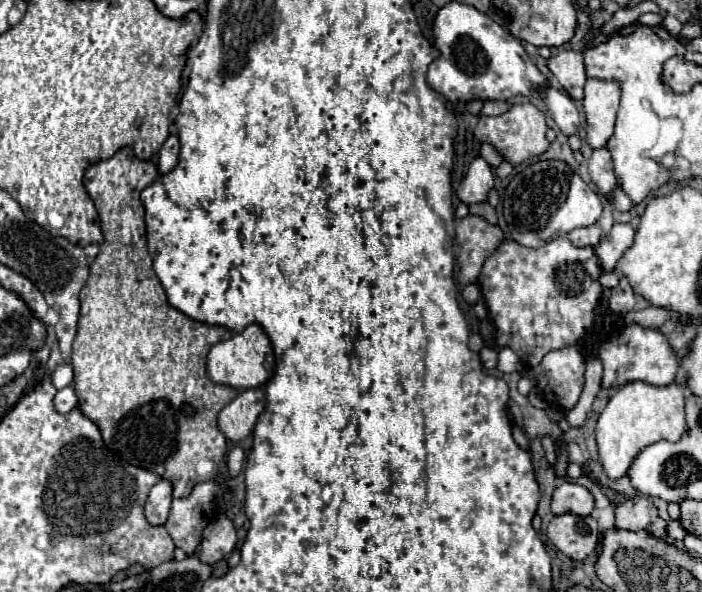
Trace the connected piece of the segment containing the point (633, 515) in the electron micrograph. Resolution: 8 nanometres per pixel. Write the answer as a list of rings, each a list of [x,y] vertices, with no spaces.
[[[632,496],[616,506],[616,526],[622,530],[644,530],[658,520],[658,510],[646,496]]]

